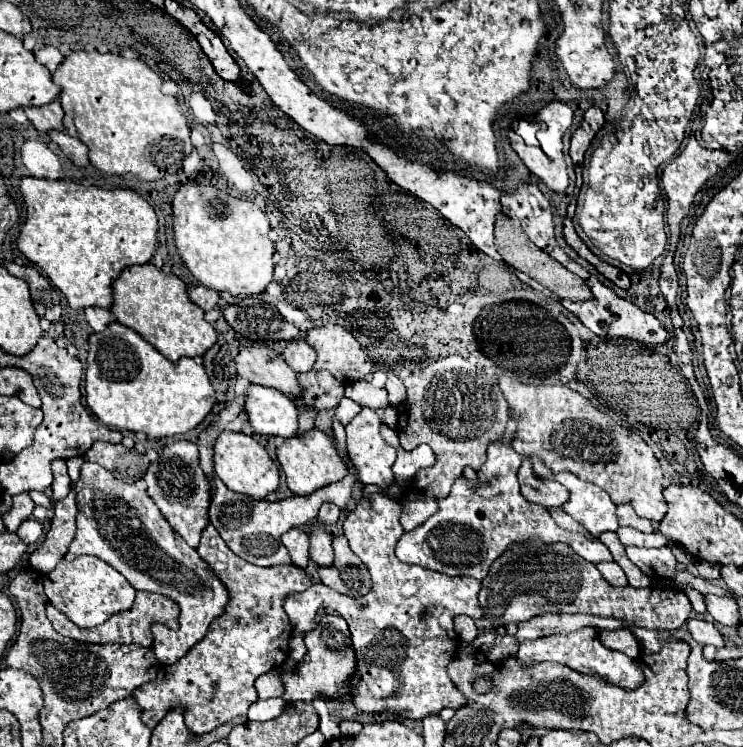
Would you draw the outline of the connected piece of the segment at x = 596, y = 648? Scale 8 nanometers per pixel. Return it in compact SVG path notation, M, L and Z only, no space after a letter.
M576 631L576 633L536 639L534 643L522 643L516 657L524 667L532 667L532 665L542 663L542 661L556 661L556 663L562 663L562 665L578 671L578 673L592 675L592 677L602 677L608 683L612 683L616 687L622 687L624 691L634 691L644 683L644 675L642 675L642 669L638 667L638 663L634 659L630 659L628 655L620 653L620 651L606 649L600 643L596 631Z

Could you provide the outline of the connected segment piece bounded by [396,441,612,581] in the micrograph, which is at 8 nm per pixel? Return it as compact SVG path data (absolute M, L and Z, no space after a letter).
M492 443L488 447L488 461L478 471L478 481L482 483L476 491L468 489L468 479L460 477L452 485L448 497L438 501L438 511L428 517L426 523L402 535L396 545L396 557L404 563L414 563L432 571L446 575L468 575L474 579L484 579L488 567L494 563L510 543L520 543L522 539L540 537L544 543L568 543L580 557L592 563L612 561L612 555L604 543L598 539L588 539L584 533L574 533L560 529L548 509L538 507L522 497L518 485L518 469L522 465L522 455L512 447L502 447L502 443Z

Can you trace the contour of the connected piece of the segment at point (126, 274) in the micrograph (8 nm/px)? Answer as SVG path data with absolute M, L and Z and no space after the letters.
M152 263L122 271L114 283L114 305L110 311L172 363L178 363L182 357L202 357L218 341L218 333L204 319L204 311L190 301L184 281L172 273L162 273Z

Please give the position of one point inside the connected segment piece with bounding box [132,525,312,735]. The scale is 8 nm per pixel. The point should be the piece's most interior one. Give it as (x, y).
(214, 682)

